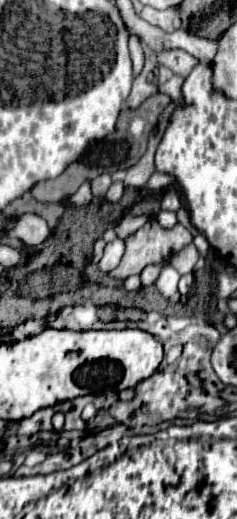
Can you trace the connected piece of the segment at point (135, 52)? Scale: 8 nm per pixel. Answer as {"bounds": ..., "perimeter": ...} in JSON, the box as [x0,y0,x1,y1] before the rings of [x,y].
{"bounds":[130,35,144,75],"perimeter":[[[130,35],[130,57],[134,63],[134,75],[140,75],[142,67],[144,67],[144,53],[140,47],[140,39],[136,35]]]}

